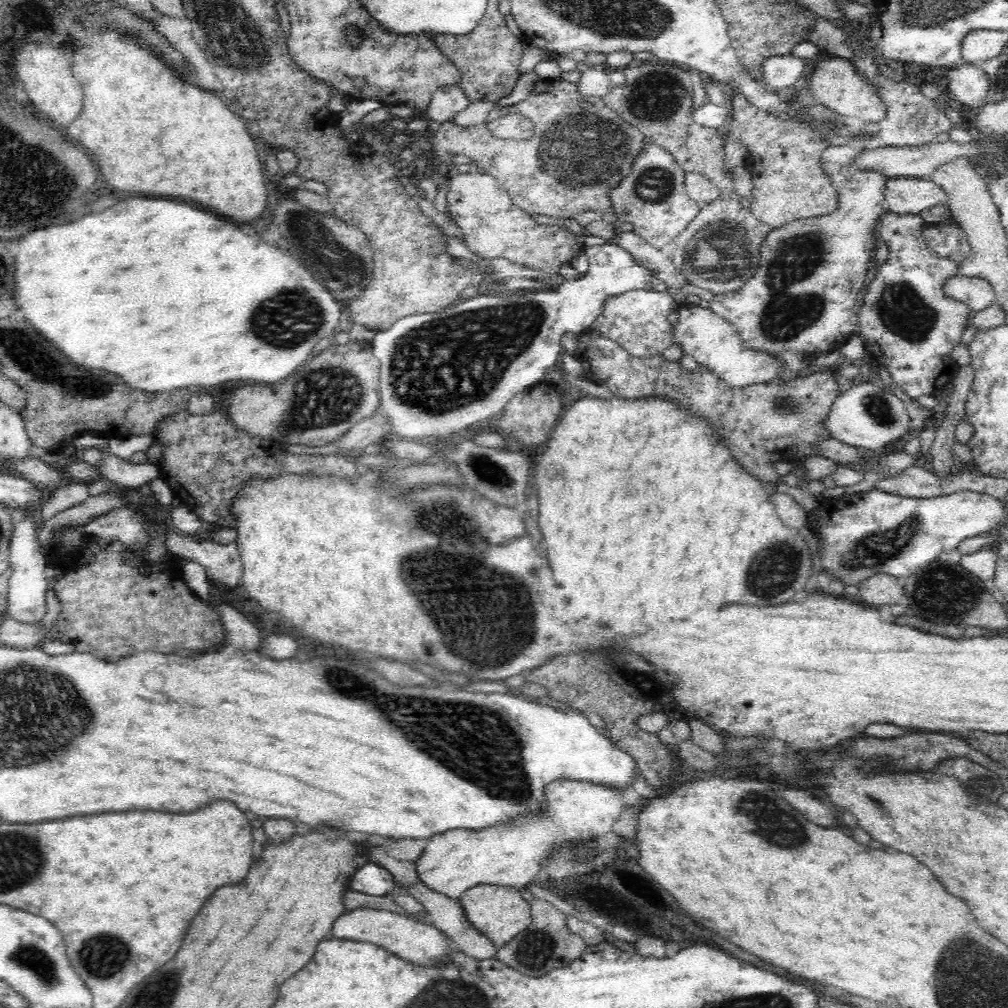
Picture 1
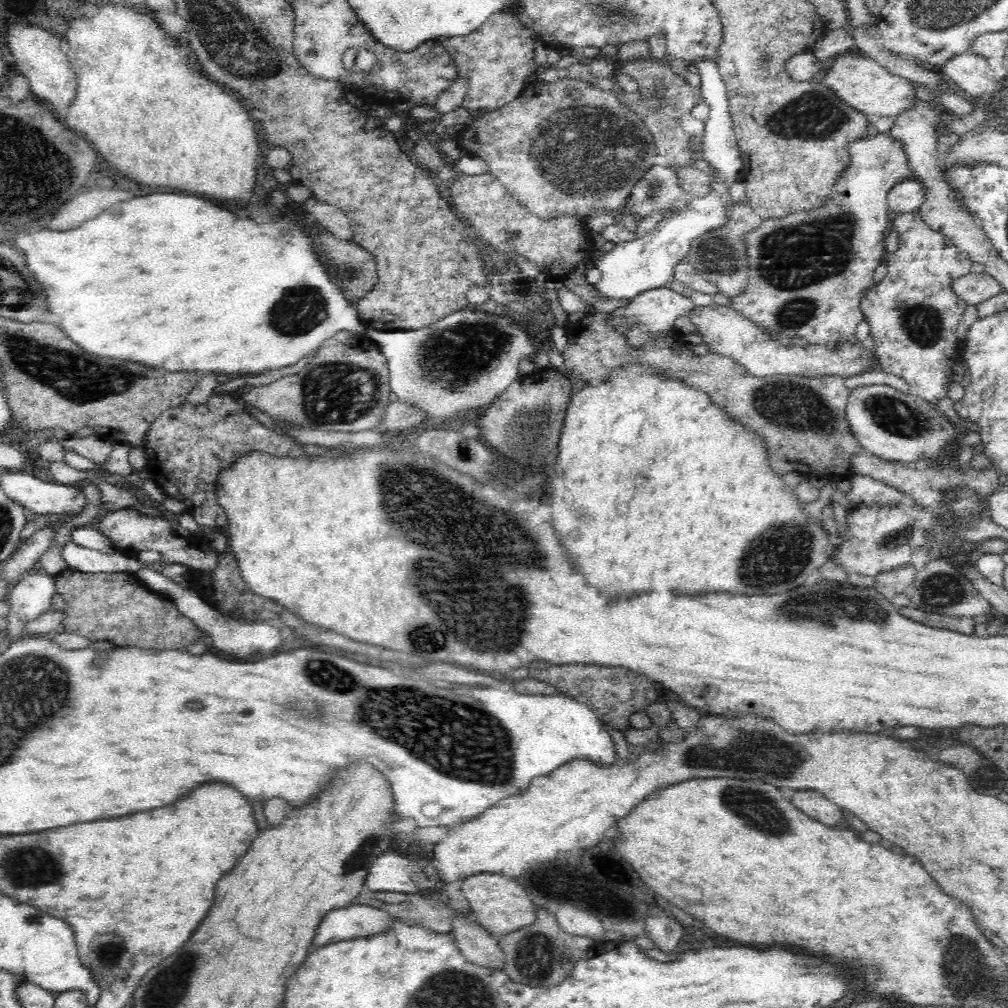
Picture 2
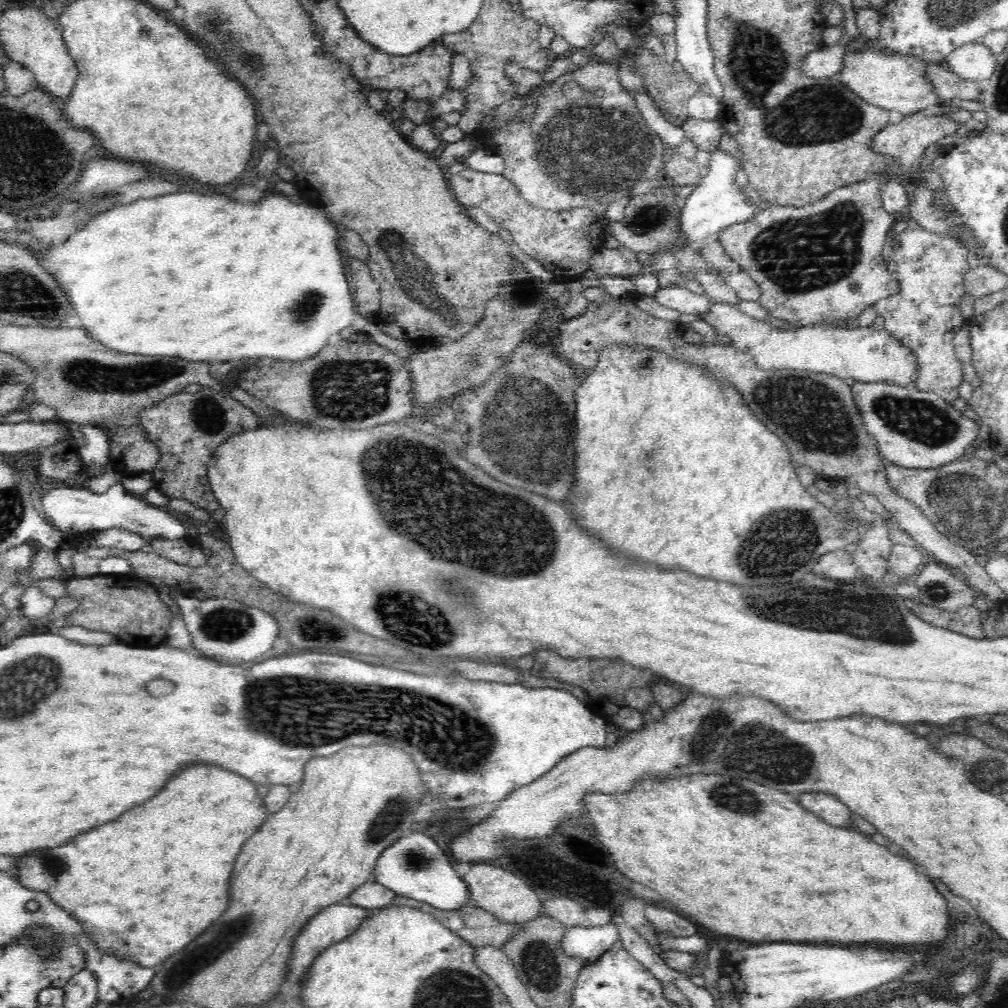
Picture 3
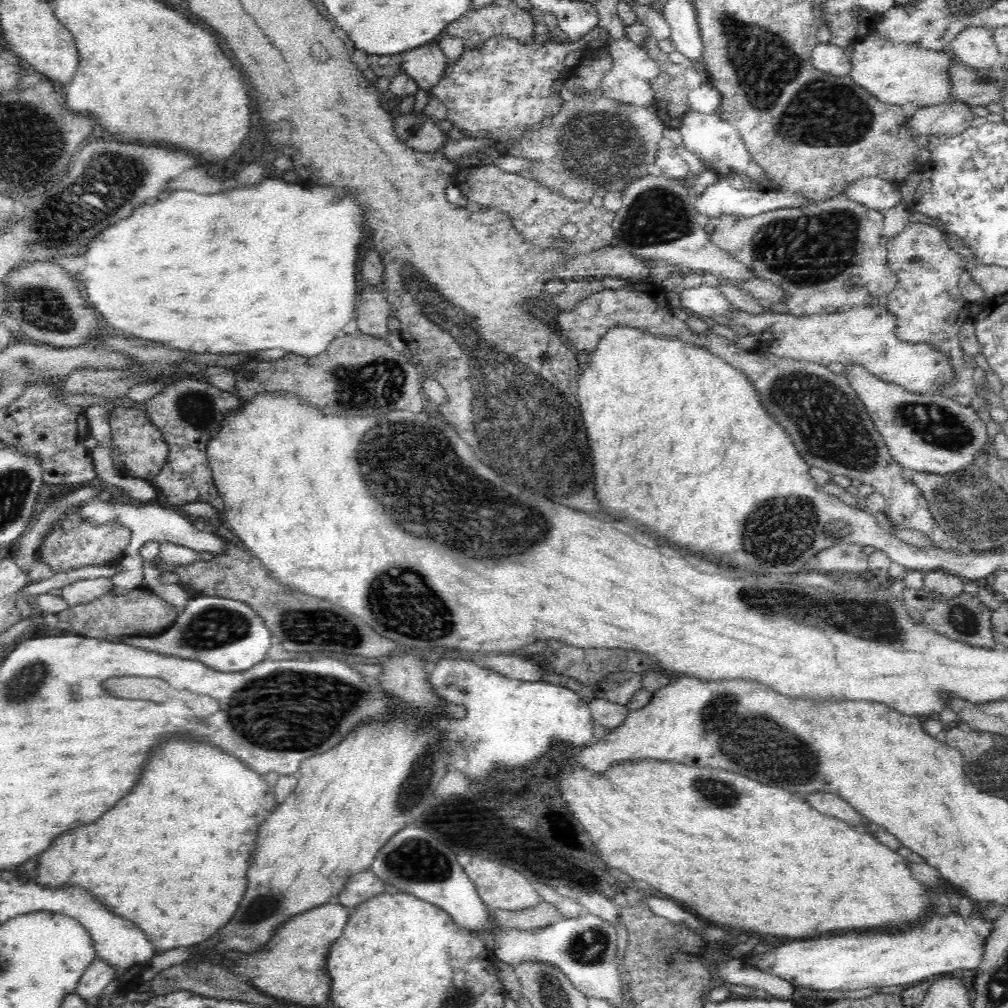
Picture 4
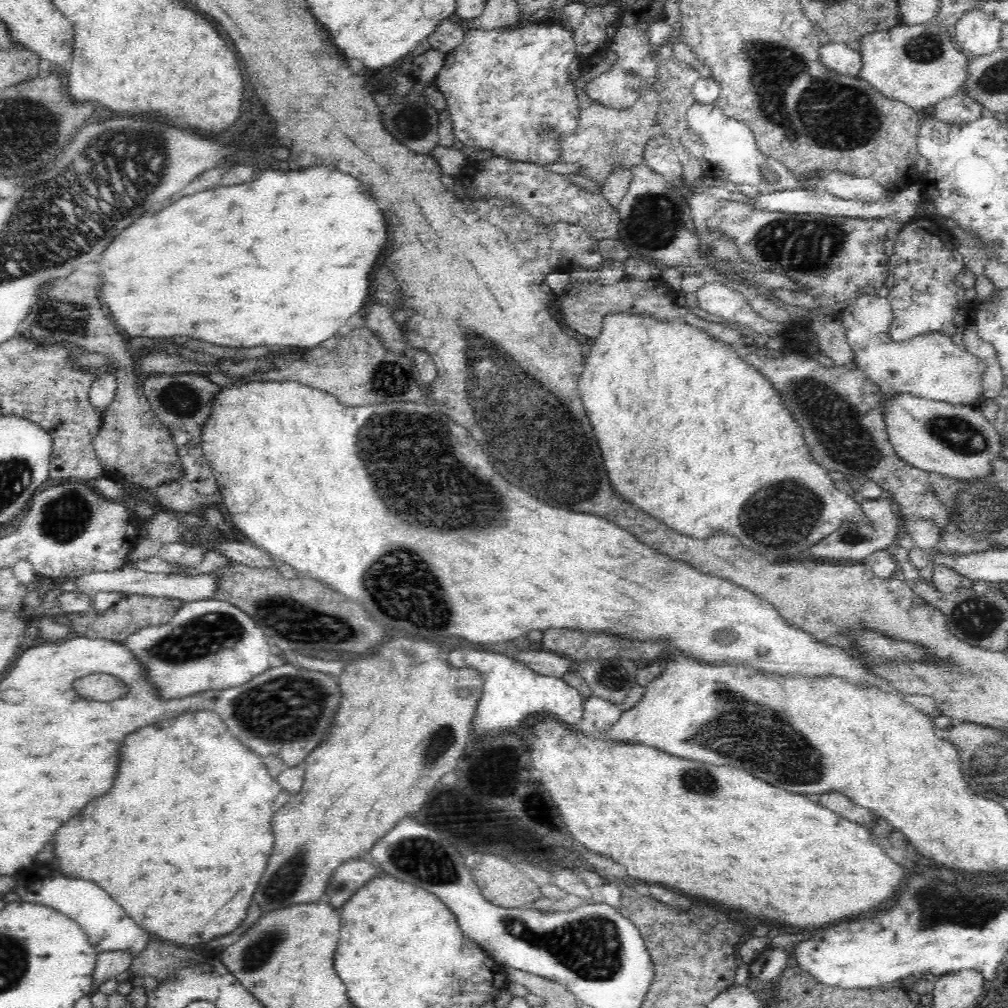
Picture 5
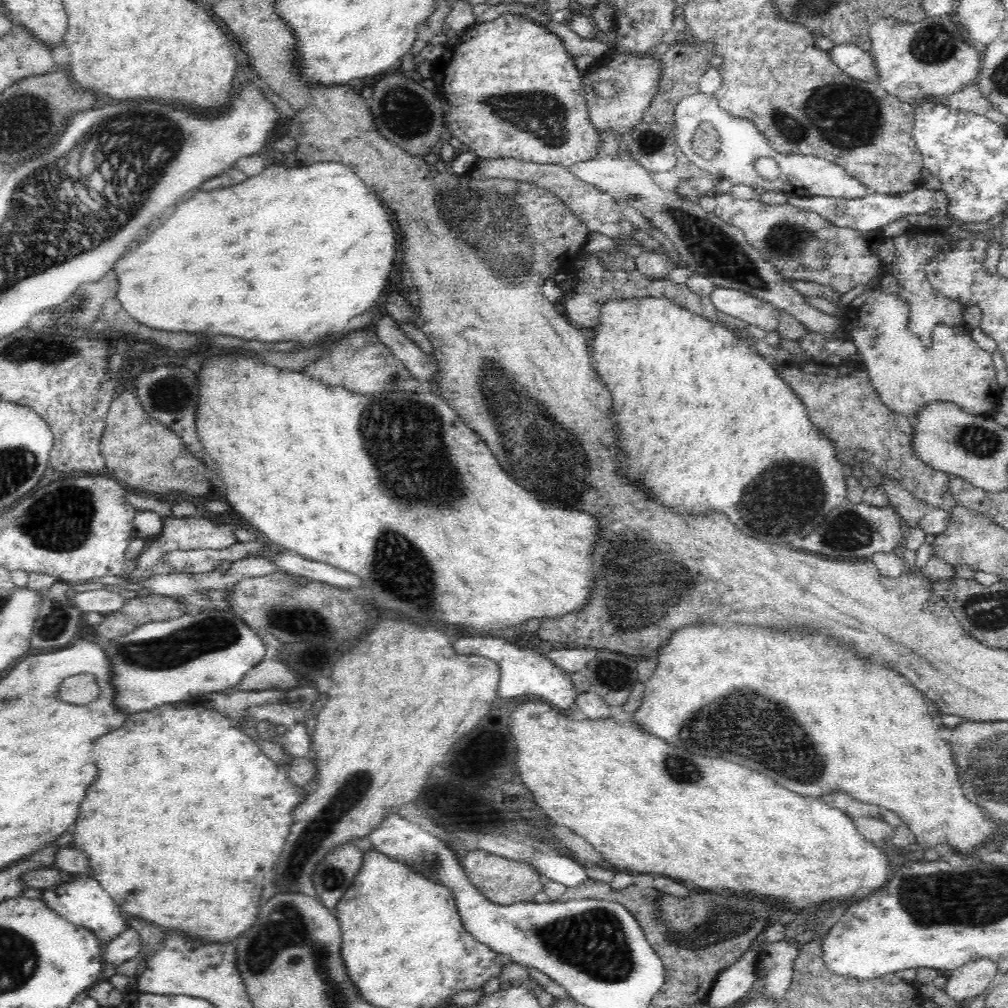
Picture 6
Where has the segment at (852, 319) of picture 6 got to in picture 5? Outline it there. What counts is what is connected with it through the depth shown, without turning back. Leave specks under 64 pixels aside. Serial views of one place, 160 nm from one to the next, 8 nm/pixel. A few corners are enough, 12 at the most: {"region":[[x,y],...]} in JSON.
{"region":[[892,303],[840,319],[855,366],[887,398],[978,407],[986,364],[942,331],[892,339]]}

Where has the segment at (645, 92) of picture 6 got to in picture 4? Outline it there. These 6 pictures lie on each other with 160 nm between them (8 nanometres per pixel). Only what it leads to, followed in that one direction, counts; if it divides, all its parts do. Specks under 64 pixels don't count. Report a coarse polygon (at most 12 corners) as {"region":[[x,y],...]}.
{"region":[[608,51],[580,59],[562,113],[510,156],[521,174],[586,202],[655,163],[655,102],[598,93]]}

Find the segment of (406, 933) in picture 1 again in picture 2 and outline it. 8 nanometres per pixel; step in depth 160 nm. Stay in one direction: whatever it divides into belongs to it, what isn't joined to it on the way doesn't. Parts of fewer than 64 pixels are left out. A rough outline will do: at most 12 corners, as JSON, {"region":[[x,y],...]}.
{"region":[[367,904],[338,907],[322,918],[312,946],[371,935],[393,917]]}

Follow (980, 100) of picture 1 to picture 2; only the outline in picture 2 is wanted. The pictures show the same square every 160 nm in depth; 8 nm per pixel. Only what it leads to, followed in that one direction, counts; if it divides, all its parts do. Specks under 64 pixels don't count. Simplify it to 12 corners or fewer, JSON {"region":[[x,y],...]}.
{"region":[[970,51],[940,67],[946,79],[973,97],[995,82],[988,59]]}

